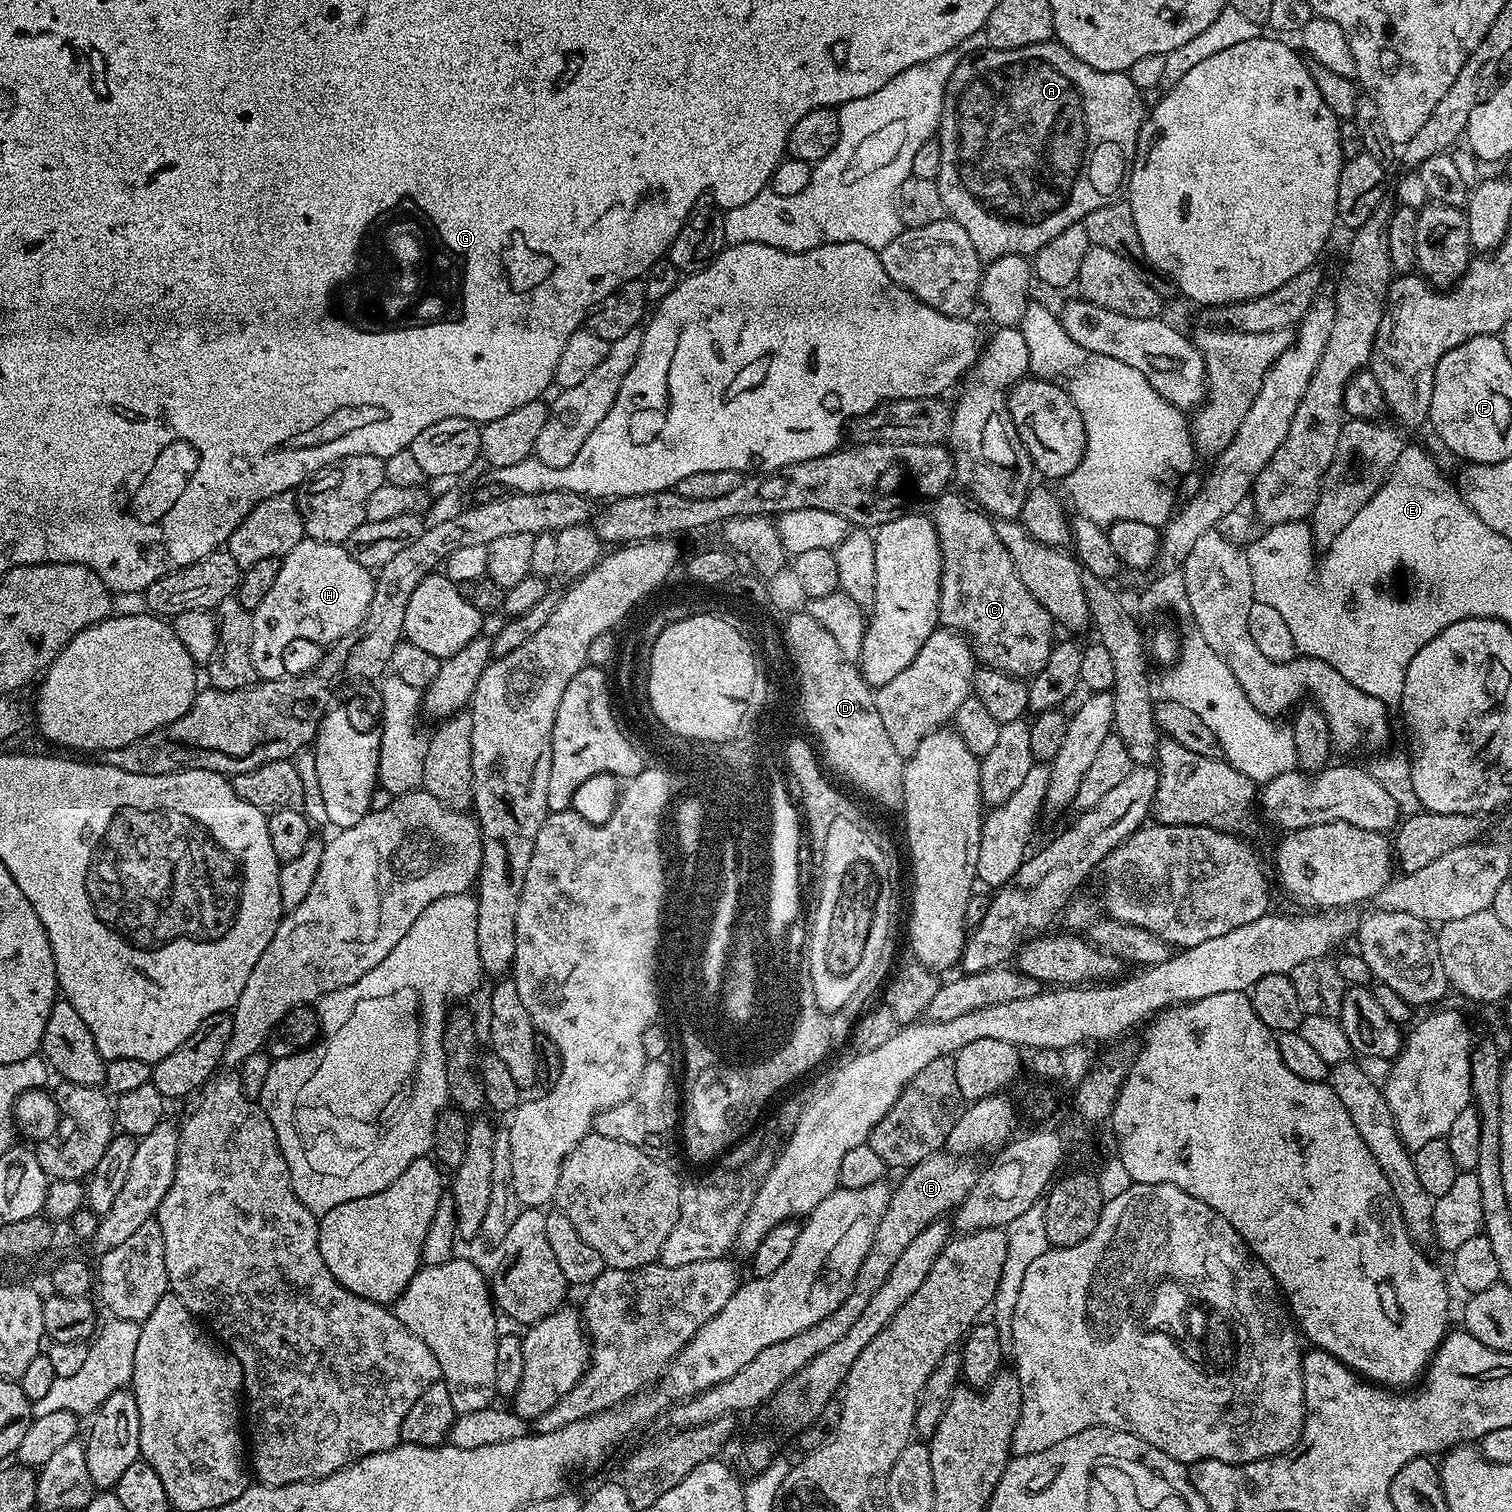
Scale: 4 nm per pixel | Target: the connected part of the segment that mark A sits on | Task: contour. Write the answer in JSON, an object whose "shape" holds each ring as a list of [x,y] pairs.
{"shape":[[[1055,39],[1038,42],[1034,46],[1018,46],[1018,50],[998,50],[988,48],[977,51],[961,60],[960,65],[953,70],[946,82],[944,105],[940,115],[938,139],[942,150],[942,166],[938,183],[944,199],[945,213],[970,234],[970,242],[974,242],[974,250],[981,261],[997,260],[1003,256],[1035,256],[1050,238],[1062,234],[1066,226],[1081,223],[1090,210],[1098,210],[1098,206],[1113,203],[1116,191],[1123,189],[1126,177],[1136,159],[1136,143],[1140,137],[1140,126],[1146,119],[1146,109],[1142,99],[1141,89],[1130,82],[1127,72],[1103,72],[1070,54],[1066,46]]]}

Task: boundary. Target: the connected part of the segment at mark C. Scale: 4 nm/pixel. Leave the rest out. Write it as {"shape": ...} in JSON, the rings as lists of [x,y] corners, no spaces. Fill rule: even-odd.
{"shape":[[[945,490],[931,501],[930,519],[936,528],[941,554],[940,624],[945,629],[963,634],[981,665],[996,668],[1008,676],[1023,677],[1024,668],[1032,664],[1028,656],[1036,656],[1036,664],[1042,666],[1051,654],[1054,621],[1052,615],[1032,597],[1030,590],[1022,586],[1022,578],[1018,578],[1018,570],[1014,570],[1014,558],[1010,558],[1006,546],[998,542],[995,523],[979,507],[964,500],[959,500],[952,490]]]}

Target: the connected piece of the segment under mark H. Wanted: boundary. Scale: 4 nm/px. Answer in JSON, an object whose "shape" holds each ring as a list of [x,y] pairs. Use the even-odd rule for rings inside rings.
{"shape":[[[302,539],[281,560],[278,579],[270,594],[252,612],[252,661],[260,680],[278,680],[285,675],[284,655],[295,640],[331,646],[354,631],[366,618],[374,576],[354,558],[344,544]]]}

